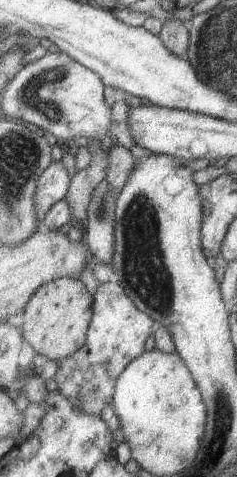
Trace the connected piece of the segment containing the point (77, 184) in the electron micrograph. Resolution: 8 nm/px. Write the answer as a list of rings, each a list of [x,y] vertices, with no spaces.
[[[87,143],[85,147],[91,151],[91,163],[71,177],[65,198],[71,209],[71,222],[80,228],[87,220],[86,210],[93,187],[105,178],[107,171],[107,153],[99,148],[99,144]]]

